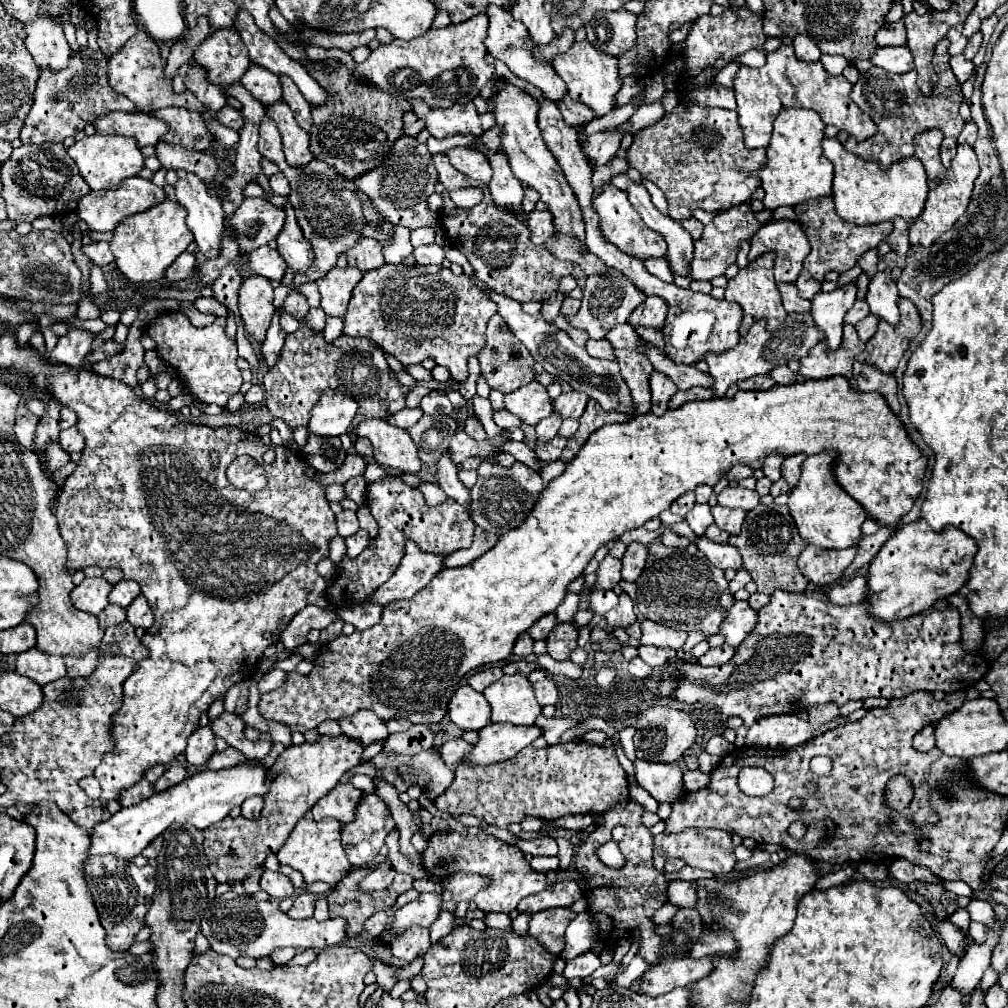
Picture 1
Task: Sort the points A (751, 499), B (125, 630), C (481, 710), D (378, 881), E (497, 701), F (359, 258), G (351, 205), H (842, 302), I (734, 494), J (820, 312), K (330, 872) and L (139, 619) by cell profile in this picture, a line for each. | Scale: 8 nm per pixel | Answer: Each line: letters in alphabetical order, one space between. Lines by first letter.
A I
B
C
D
E
F
G
H J
K
L

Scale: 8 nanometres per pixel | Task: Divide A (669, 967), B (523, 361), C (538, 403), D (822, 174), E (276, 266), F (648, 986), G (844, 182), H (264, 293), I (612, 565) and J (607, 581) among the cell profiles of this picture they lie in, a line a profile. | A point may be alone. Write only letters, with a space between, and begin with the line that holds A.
A F
B
C
D
E
G
H
I J

